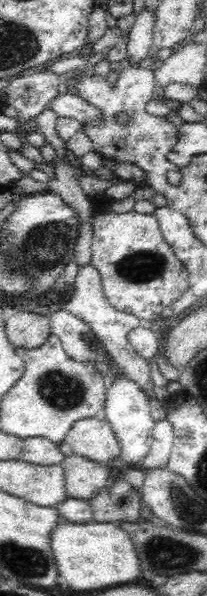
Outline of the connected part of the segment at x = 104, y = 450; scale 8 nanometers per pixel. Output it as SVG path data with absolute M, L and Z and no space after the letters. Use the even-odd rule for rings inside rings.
M95 417L79 418L69 428L64 439L70 444L74 454L88 457L92 461L106 463L108 460L120 458L121 450L116 433L114 433L114 429L112 429L106 417L102 420Z

